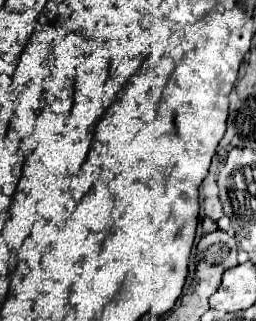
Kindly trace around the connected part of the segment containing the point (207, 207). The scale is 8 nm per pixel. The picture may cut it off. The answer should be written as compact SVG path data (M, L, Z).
M206 197L204 199L204 213L206 213L206 217L218 221L224 215L222 205L220 205L220 199L218 197Z

